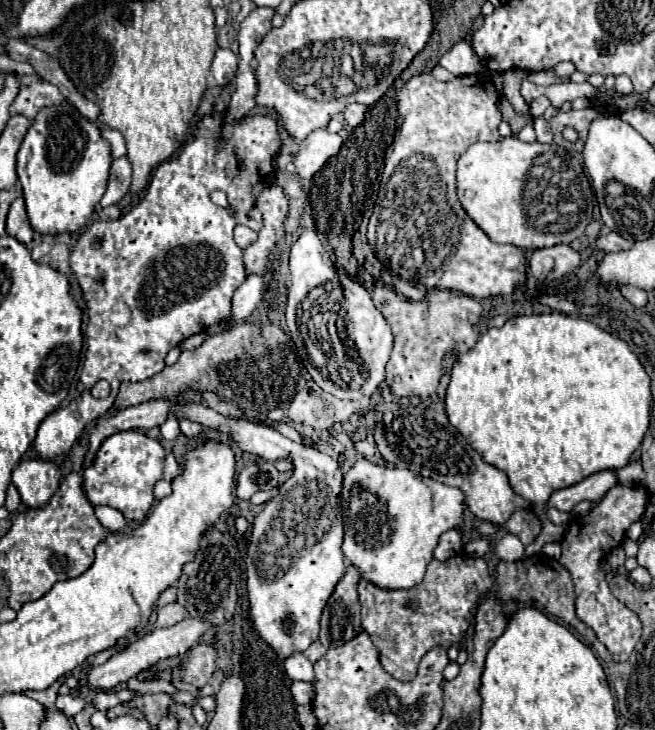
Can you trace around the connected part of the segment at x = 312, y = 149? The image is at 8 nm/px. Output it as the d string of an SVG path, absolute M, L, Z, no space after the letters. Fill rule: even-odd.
M315 129L307 139L299 143L299 153L295 157L295 167L299 177L311 186L313 175L327 163L329 157L337 155L341 149L341 137L337 133L329 133L327 129Z

